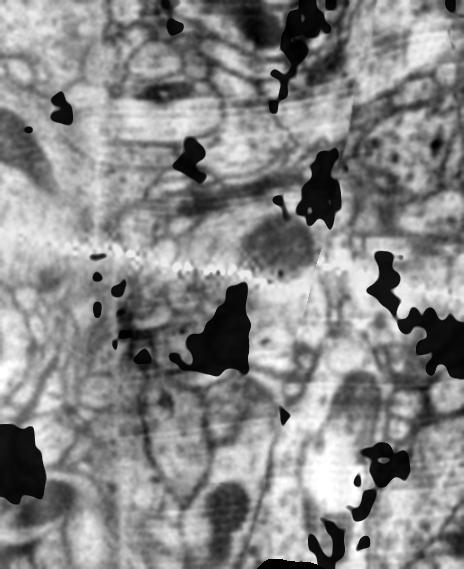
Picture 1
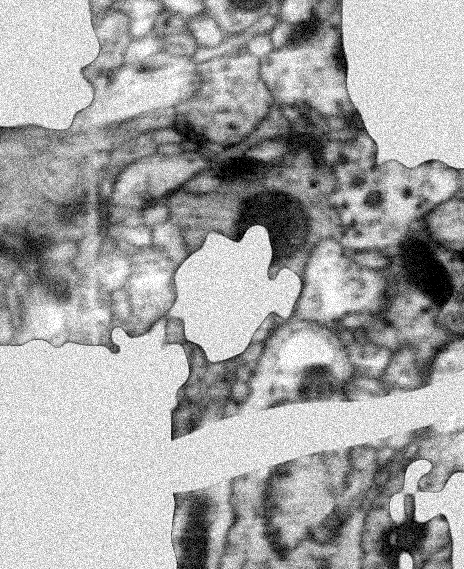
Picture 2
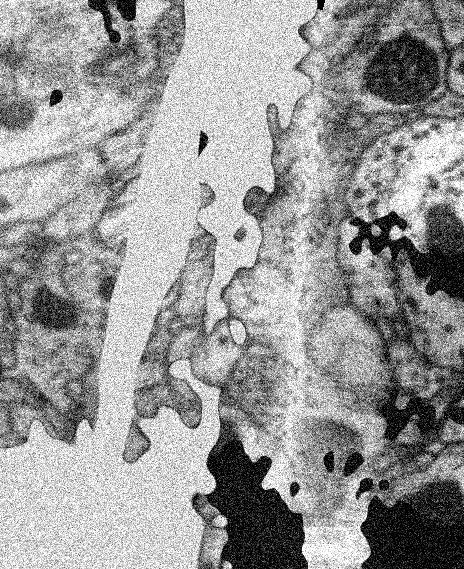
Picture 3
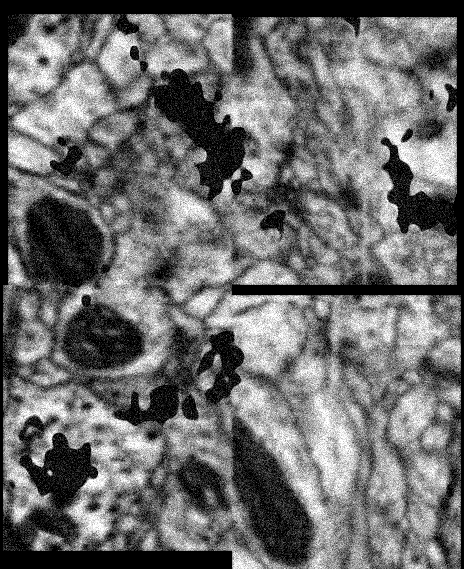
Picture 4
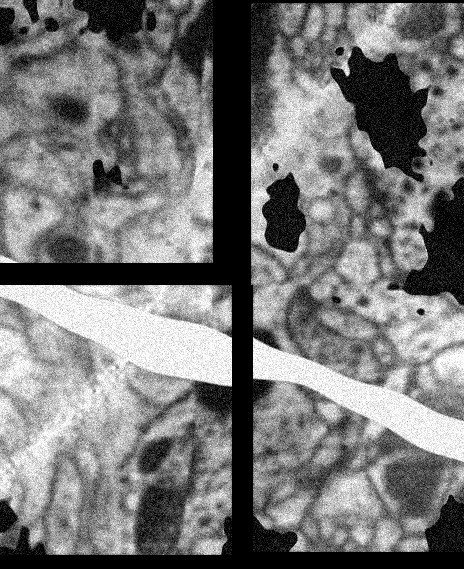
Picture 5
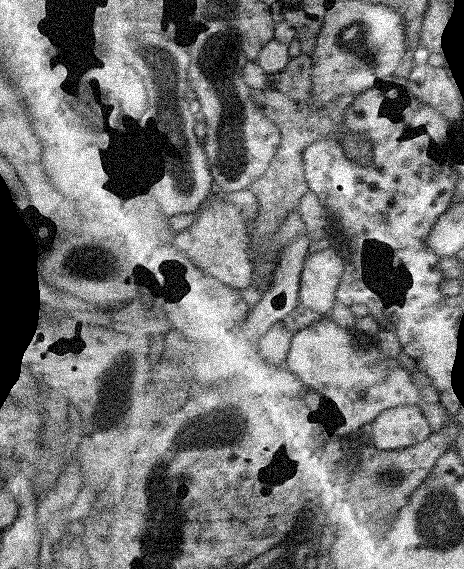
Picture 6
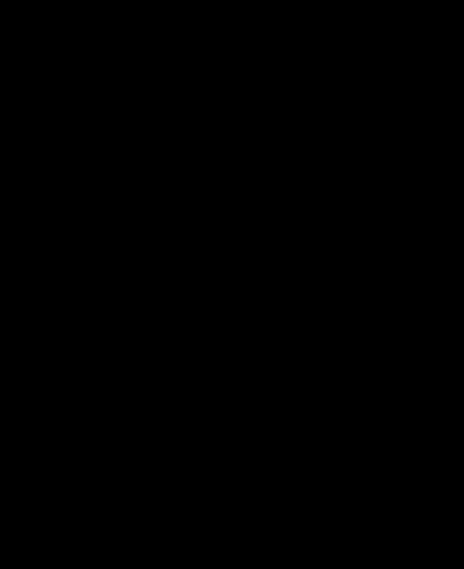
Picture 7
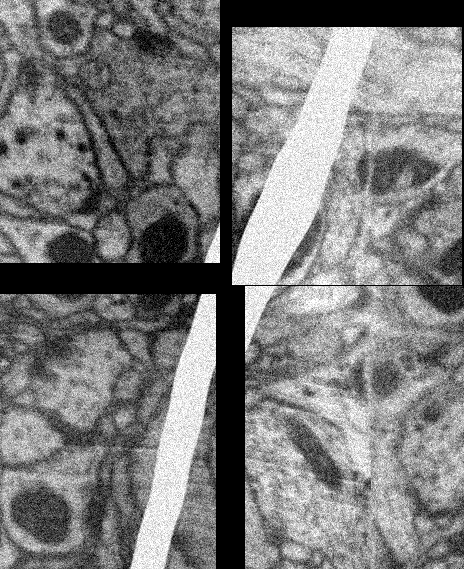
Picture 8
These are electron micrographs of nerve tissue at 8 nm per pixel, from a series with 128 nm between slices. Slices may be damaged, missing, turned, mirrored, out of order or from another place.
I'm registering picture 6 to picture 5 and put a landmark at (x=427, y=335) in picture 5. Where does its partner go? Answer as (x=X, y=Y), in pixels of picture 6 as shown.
(x=374, y=394)

